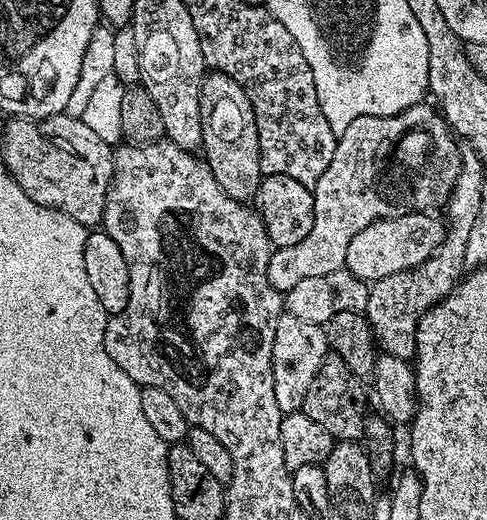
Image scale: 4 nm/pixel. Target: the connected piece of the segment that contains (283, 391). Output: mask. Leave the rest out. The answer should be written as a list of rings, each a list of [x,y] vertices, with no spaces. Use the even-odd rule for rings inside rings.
[[[282,313],[275,325],[275,341],[271,349],[275,405],[279,405],[282,415],[290,415],[291,412],[304,408],[307,389],[311,389],[311,381],[315,381],[315,373],[319,373],[319,365],[323,365],[323,361],[330,353],[322,324],[299,321],[299,317]]]

